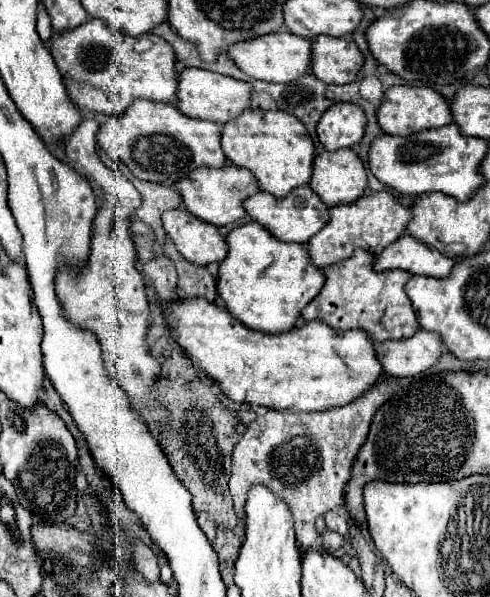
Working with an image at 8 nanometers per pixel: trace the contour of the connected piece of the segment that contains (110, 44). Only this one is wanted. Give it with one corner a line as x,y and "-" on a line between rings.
92,18
84,22
82,26
76,26
72,30
62,30
50,36
50,54
56,58
56,64
64,76
66,90
74,104
82,110
94,110
104,112
108,116
116,116
124,112
132,100
146,98
156,102
172,102
176,100
176,56
174,50
168,46
168,42
160,40
160,36
148,32
144,36
124,36
114,32
104,20

